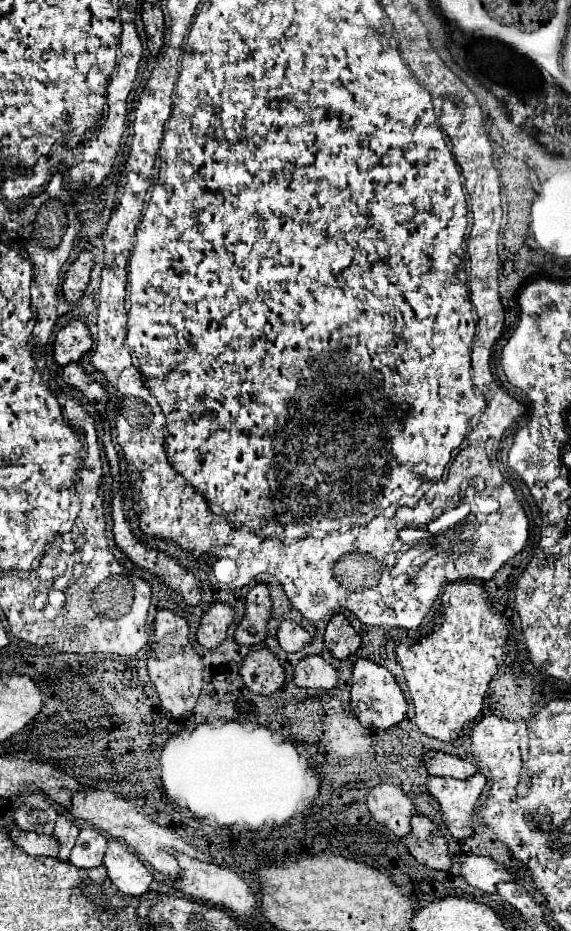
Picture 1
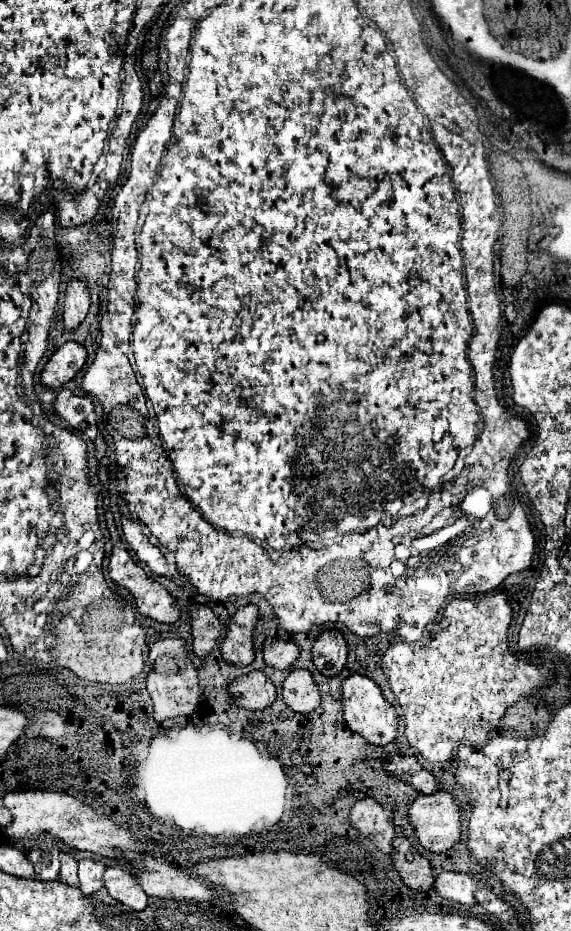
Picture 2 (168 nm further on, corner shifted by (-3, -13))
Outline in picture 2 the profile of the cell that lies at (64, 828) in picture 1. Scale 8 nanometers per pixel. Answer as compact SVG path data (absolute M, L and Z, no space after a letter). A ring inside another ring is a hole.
M61 852L61 872L59 872L59 878L63 882L67 882L69 886L77 886L79 880L77 880L77 858L69 852Z

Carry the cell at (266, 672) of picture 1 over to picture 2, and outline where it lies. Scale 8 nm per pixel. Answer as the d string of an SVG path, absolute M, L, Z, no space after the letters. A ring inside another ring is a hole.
M261 670L235 678L229 692L235 702L247 710L265 710L275 702L275 686Z

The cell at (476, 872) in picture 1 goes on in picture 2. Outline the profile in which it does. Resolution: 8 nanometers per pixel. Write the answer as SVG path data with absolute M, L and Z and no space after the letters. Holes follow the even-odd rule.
M439 872L435 876L435 890L449 900L467 904L467 906L475 906L475 892L477 892L477 884L471 876L467 874L459 874L459 872Z

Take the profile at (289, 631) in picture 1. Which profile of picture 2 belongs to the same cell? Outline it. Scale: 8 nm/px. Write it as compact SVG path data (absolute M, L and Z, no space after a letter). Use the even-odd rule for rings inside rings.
M267 638L263 642L263 658L269 666L285 670L289 668L297 656L299 656L299 646L291 640L279 640L279 638Z

